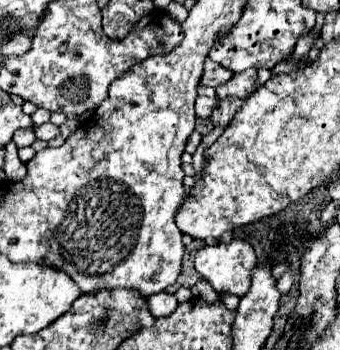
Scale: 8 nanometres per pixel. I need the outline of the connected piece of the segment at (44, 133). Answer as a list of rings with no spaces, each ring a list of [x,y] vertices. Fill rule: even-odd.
[[[45,123],[45,125],[41,125],[41,127],[35,129],[35,135],[37,135],[37,139],[49,141],[49,139],[53,139],[53,137],[59,135],[59,127],[55,127],[53,123]]]

